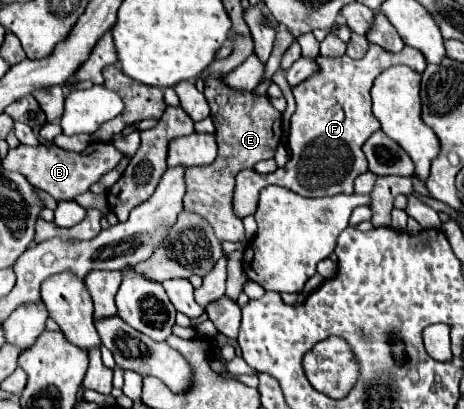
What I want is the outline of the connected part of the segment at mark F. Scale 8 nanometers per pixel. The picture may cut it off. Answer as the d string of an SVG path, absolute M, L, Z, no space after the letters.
M369 45L363 59L341 57L317 57L317 73L305 79L293 89L295 93L295 113L291 115L289 131L289 161L285 167L261 175L253 169L245 169L235 177L233 207L239 219L253 215L257 211L259 191L269 185L279 185L299 193L301 197L333 197L333 195L353 195L353 181L357 175L367 171L367 159L361 151L369 135L379 129L379 121L371 113L369 89L375 77L391 65L407 65L417 73L425 69L425 57L413 47L405 47L401 53L389 53L379 45Z

